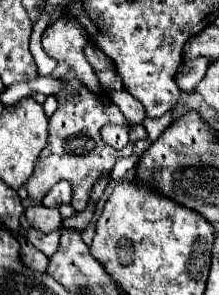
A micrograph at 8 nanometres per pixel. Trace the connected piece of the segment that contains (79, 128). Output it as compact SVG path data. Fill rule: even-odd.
M78 77L68 79L68 81L62 83L62 89L56 93L56 101L58 101L58 109L50 117L48 143L46 143L46 147L42 149L42 153L36 161L34 173L28 179L26 189L28 189L28 197L34 203L40 203L42 197L48 193L48 189L54 183L66 179L66 181L72 183L72 189L74 189L72 207L76 211L82 211L88 205L90 189L94 187L94 181L98 181L98 177L102 173L110 171L118 157L132 155L134 143L138 139L146 139L148 135L146 135L144 127L134 125L134 127L130 127L130 143L122 151L116 151L114 147L106 145L100 137L100 127L104 123L128 123L128 121L120 113L118 105L114 105L106 93L90 91Z

